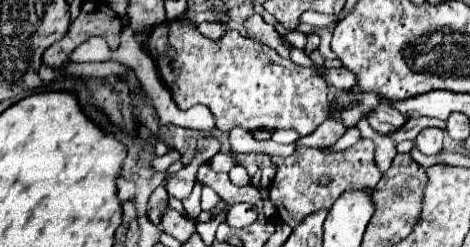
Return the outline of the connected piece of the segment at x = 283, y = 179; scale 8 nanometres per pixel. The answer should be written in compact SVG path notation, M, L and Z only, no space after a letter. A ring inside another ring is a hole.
M366 138L358 140L358 144L354 144L352 148L344 150L344 152L326 152L322 148L298 146L294 156L272 158L272 160L278 164L278 172L270 184L270 200L278 208L280 218L292 228L304 216L308 216L320 208L330 208L342 192L352 190L356 186L368 186L368 188L372 186L374 188L382 178L382 172L378 170L376 162L374 162L374 142L366 140ZM326 172L330 176L330 184L322 186L320 178Z

